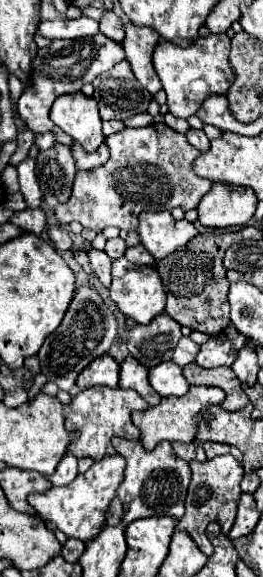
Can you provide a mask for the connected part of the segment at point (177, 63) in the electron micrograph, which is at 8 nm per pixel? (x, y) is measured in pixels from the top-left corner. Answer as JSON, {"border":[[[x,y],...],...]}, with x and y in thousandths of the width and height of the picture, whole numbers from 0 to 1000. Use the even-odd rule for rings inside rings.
{"border":[[[791,61],[753,64],[738,81],[662,81],[662,75],[601,75],[586,88],[586,120],[616,140],[616,154],[639,165],[639,192],[662,203],[715,206],[745,199],[760,182],[798,165],[852,165],[897,130],[867,106],[875,95],[875,68],[867,61]]]}

